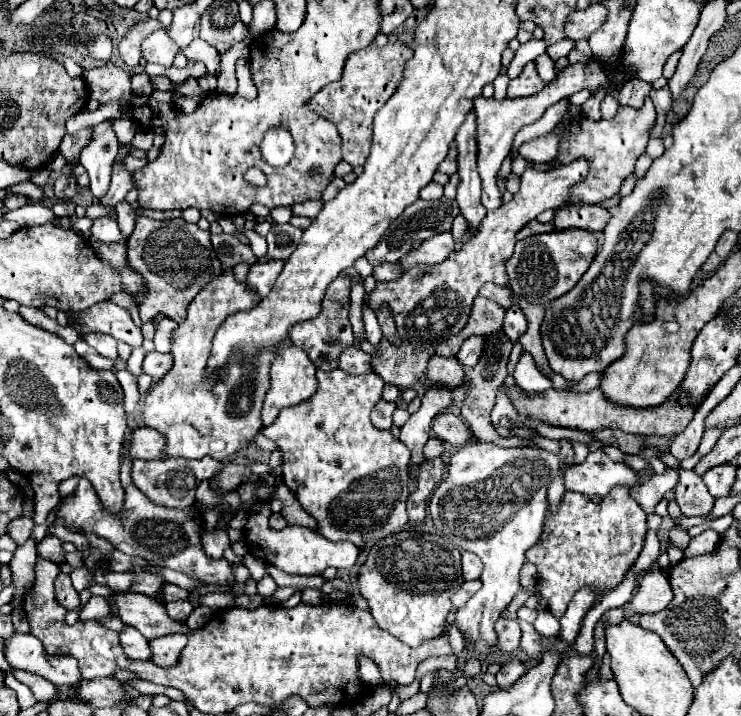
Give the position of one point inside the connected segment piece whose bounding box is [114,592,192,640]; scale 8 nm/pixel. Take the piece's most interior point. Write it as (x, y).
(148, 617)

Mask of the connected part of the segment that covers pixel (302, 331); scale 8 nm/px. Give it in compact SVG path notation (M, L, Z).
M348 276L336 278L330 284L330 288L326 290L320 316L316 320L300 322L300 324L296 324L290 330L292 344L298 346L298 348L302 348L310 356L310 360L314 362L314 366L320 368L320 370L334 370L334 368L338 368L338 356L340 356L342 348L346 348L346 344L354 344L352 326L350 326L350 320L348 320L350 290L352 290L352 280Z

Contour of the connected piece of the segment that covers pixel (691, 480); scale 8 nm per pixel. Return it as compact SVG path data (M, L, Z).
M692 470L680 472L680 482L676 486L676 502L687 517L706 516L711 512L715 499L706 490L706 484Z

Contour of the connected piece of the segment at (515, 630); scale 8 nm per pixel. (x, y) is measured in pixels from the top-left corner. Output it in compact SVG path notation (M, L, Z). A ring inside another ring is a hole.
M499 618L495 624L498 648L504 652L514 652L520 644L520 624L516 620Z

